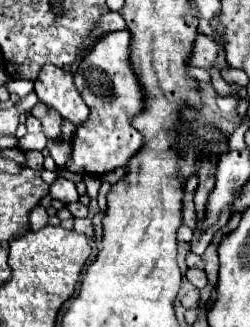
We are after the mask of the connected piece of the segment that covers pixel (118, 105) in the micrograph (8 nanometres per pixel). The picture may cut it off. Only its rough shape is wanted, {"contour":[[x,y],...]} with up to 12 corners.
{"contour":[[127,30],[101,36],[73,84],[89,106],[69,172],[125,166],[143,136]]}

